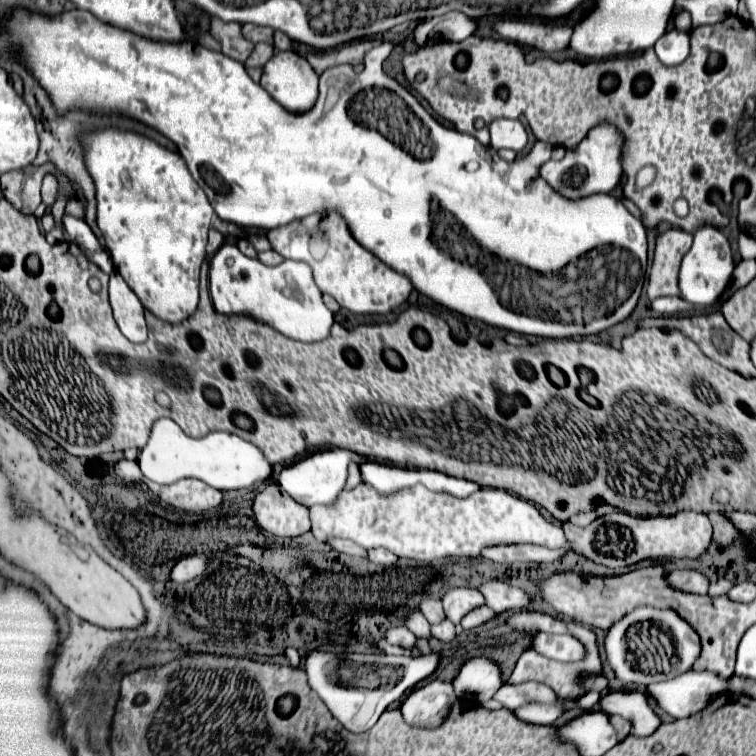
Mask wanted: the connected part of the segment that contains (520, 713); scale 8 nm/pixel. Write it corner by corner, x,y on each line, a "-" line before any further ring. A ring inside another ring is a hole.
525,703
521,705
515,715
527,723
535,723
535,725
553,725
555,719
559,719
563,713
567,711
567,707
557,705
557,703

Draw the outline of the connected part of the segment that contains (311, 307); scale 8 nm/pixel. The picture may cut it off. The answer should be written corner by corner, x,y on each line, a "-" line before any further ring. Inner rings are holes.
229,243
215,253
211,263
213,265
209,271
209,291
211,301
219,313
255,315
255,319
271,323
283,335
303,343
315,343
329,337
335,319
333,313
323,303
321,291
315,285
307,263
283,261
277,267
267,267
257,259
245,257
237,249
237,245
-
219,263
233,263
233,271
227,271
227,267
225,271
219,271
217,269

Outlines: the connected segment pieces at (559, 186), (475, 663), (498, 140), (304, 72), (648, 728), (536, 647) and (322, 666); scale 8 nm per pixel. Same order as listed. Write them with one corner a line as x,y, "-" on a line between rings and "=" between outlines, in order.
599,125
589,131
589,135
572,149
561,161
547,161
539,167
539,175
565,199
583,199
595,193
611,193
621,179
621,145
623,139
613,125
=
473,657
465,661
453,679
453,687
457,693
469,693
475,697
487,697
485,701
491,701
493,695
503,685
501,679
501,667
497,661
489,657
=
497,119
491,123
491,147
493,149
513,149
515,153
521,153
527,143
529,135
521,121
511,119
=
281,51
275,53
271,61
263,67
263,77
261,77
261,87
269,91
269,95
281,103
287,111
291,113
305,113
311,111
317,103
319,97
319,75
313,71
313,67
307,63
305,57
291,53
291,51
=
639,691
633,693
607,693
599,699
599,707
603,713
613,715
619,713
621,717
629,719
635,727
635,735
645,737
659,727
659,717
647,705
647,697
=
537,633
531,641
531,649
543,657
557,661
579,661
583,657
583,645
571,635
=
311,651
305,657
305,673
309,687
323,699
333,717
353,733
363,733
371,729
393,701
399,701
407,689
433,675
437,665
439,653
405,657
385,653
335,655
325,651

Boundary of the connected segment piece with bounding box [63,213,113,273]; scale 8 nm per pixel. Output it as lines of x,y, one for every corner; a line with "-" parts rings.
65,213
63,215
63,225
71,235
71,243
77,243
81,247
81,251
87,255
87,259
95,261
105,273
113,273
113,263
111,263
111,257
109,257
107,249
101,247
95,233
85,223
85,219
77,219
77,217

